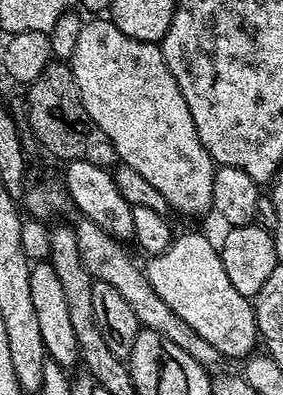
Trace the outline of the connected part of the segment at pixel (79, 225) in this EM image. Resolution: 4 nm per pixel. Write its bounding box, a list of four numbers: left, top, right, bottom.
[74,216,222,371]

